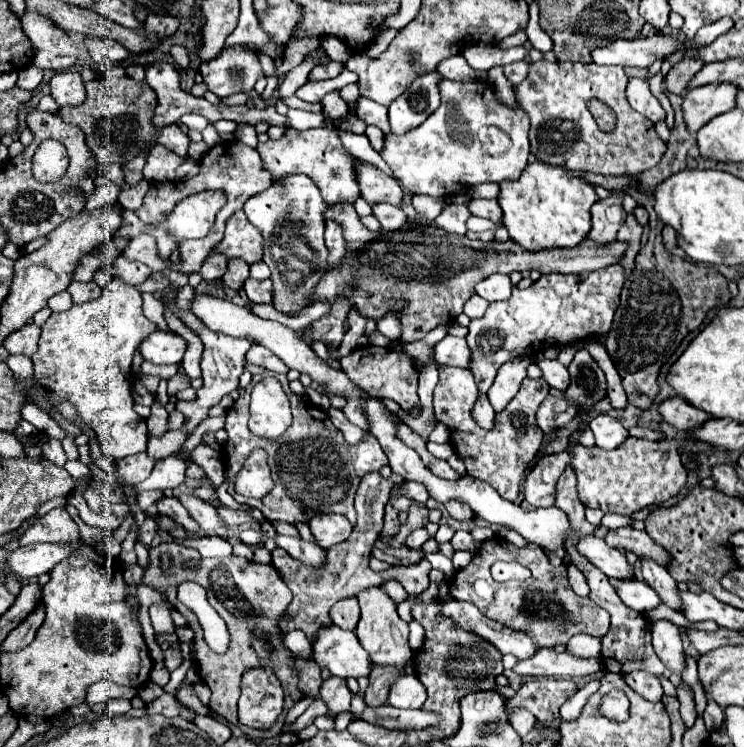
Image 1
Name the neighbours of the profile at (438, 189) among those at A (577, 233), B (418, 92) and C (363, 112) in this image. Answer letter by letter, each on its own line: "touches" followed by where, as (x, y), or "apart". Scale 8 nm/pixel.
A: touches (517, 178)
B: touches (427, 117)
C: touches (378, 129)

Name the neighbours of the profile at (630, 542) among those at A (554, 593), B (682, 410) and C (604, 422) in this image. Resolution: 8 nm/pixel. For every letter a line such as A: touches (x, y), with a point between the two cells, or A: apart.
A: apart
B: apart
C: apart

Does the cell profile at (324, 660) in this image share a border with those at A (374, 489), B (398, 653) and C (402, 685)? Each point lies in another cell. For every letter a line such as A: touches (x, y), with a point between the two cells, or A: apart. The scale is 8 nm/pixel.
A: touches (319, 629)
B: touches (364, 650)
C: apart

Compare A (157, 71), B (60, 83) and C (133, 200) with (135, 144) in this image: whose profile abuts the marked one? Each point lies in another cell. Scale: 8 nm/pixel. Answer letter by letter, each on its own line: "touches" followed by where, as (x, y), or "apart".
A: touches (155, 107)
B: touches (81, 102)
C: apart

